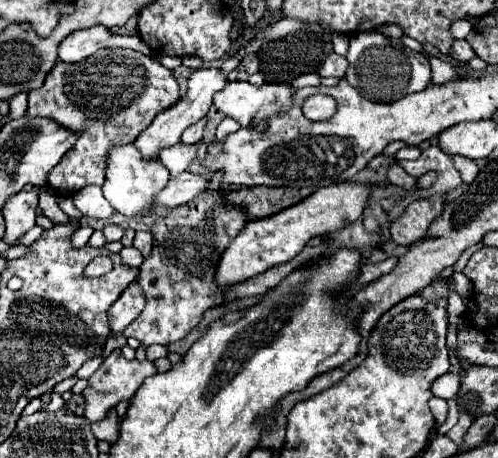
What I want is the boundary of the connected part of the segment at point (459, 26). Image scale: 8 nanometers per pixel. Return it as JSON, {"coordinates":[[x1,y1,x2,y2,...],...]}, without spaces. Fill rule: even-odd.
{"coordinates":[[457,20,452,23,450,28,454,39,465,39,465,36,471,32,473,24,469,20]]}

